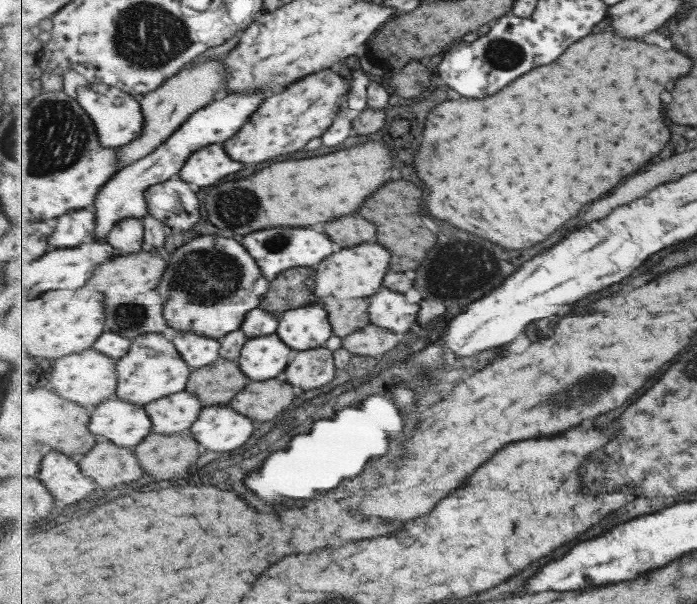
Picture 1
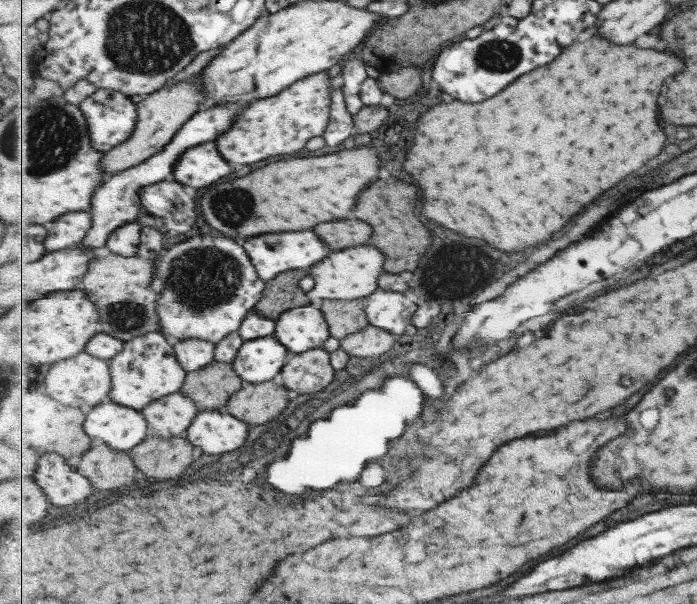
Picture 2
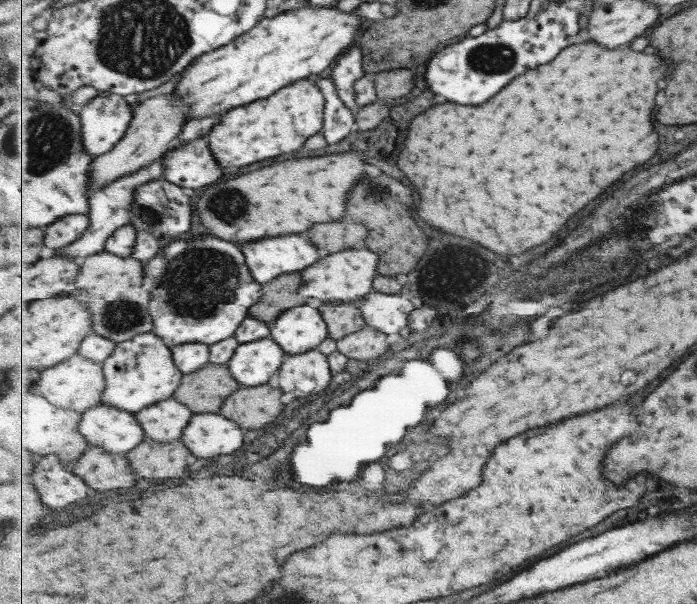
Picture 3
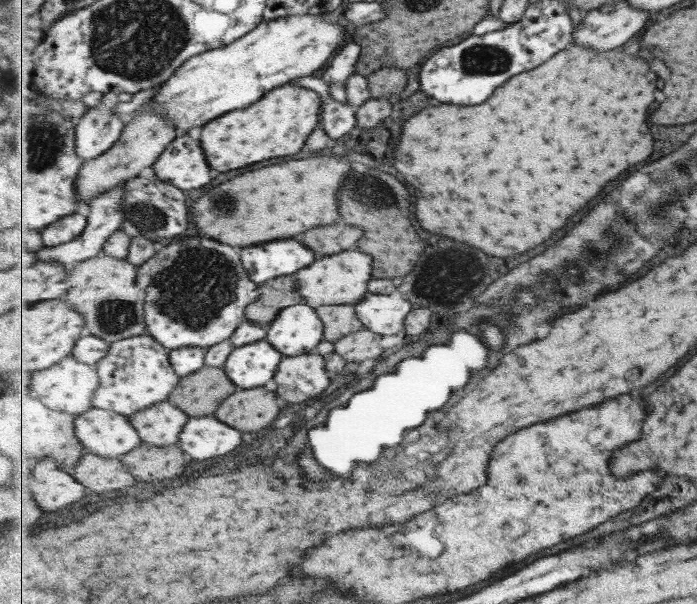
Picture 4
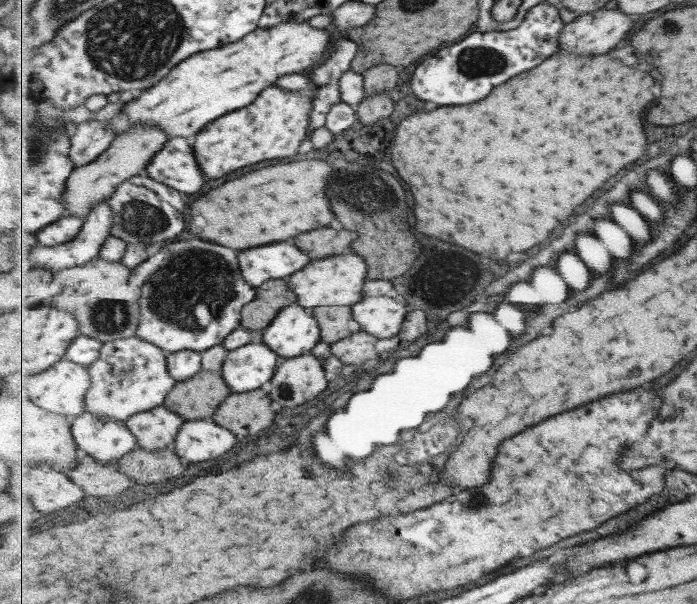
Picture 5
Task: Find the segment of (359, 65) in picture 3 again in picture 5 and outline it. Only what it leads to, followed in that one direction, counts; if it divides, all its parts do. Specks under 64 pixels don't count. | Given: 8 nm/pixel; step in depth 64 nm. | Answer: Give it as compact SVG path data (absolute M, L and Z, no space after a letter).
M345 36L335 40L330 49L331 52L326 61L308 70L305 74L316 84L316 89L311 89L314 93L314 108L310 114L308 136L313 134L313 130L326 126L326 113L331 106L342 101L341 75L344 75L351 68L351 62L359 52L357 44Z

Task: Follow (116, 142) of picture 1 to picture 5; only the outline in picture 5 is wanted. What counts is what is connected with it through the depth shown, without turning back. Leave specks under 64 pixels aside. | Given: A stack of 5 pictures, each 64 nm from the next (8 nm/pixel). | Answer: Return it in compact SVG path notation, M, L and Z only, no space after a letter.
M87 121L81 122L75 126L70 146L70 157L75 161L75 167L81 168L89 165L94 160L97 160L107 149L110 148L111 143L117 138L117 132L110 126L111 121Z

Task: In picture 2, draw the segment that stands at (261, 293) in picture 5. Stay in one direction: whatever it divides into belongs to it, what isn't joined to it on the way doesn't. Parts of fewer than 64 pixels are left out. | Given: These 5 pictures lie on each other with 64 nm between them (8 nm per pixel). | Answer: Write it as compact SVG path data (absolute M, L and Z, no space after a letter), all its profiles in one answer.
M310 269L291 270L281 273L273 280L266 281L267 288L254 311L265 318L279 320L286 310L309 305L309 295L301 289L301 280L309 275Z

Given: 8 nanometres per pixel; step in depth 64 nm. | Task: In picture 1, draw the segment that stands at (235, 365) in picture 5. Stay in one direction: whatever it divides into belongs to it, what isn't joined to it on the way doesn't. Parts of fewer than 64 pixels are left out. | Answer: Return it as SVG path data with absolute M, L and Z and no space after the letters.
M275 333L249 339L237 362L252 381L266 381L285 373L297 354Z

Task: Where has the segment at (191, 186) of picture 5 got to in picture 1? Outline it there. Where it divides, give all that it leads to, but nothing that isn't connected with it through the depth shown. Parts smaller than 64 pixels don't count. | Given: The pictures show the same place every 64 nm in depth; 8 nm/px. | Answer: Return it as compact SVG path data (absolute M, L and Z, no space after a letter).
M215 144L191 154L179 178L185 179L196 188L211 186L229 174L241 172L243 168L245 166L241 162L235 162L229 158L229 154L223 150L223 144Z

